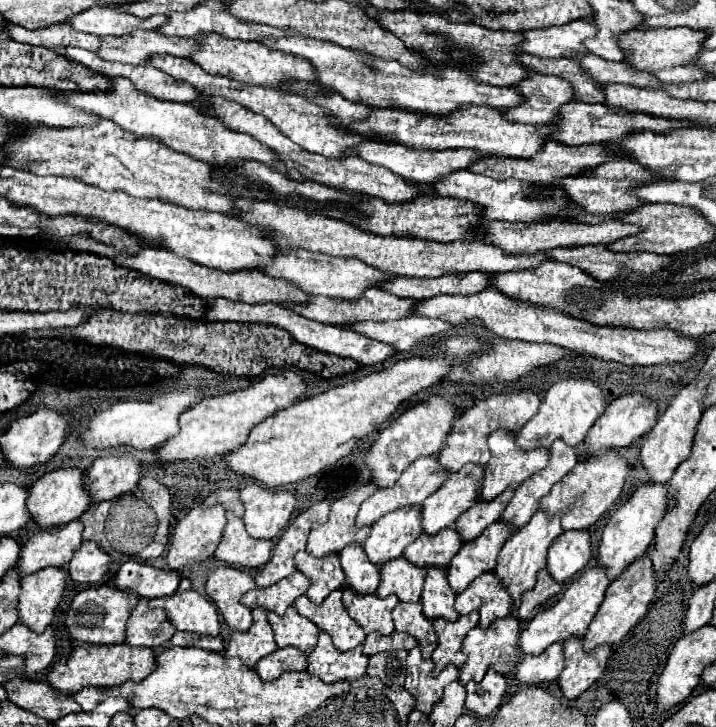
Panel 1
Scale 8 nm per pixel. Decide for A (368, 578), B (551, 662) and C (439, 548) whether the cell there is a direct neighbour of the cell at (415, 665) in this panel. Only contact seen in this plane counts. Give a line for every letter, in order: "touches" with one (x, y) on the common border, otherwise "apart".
A: apart
B: apart
C: apart

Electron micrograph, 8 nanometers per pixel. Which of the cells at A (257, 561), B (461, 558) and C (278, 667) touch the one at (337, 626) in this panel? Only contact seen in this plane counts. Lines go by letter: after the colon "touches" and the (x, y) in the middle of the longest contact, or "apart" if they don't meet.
A: apart
B: apart
C: apart

